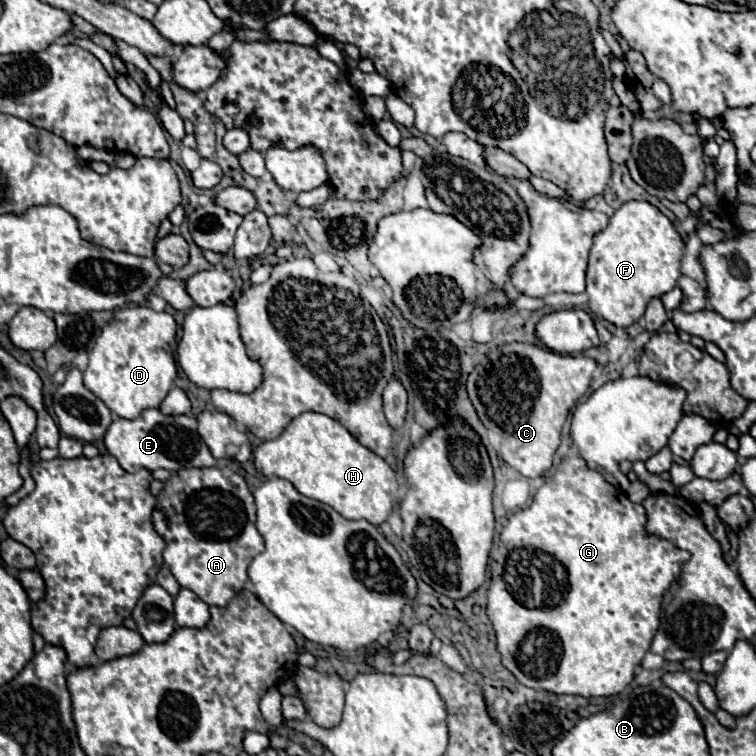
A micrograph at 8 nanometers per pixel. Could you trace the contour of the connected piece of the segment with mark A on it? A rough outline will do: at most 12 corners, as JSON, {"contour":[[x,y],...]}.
{"contour":[[183,468],[153,510],[183,588],[227,606],[265,548],[241,474]]}

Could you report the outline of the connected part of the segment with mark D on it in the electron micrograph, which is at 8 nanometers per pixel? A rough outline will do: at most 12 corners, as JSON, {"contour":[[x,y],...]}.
{"contour":[[145,306],[101,329],[85,386],[119,418],[177,378],[177,324]]}

